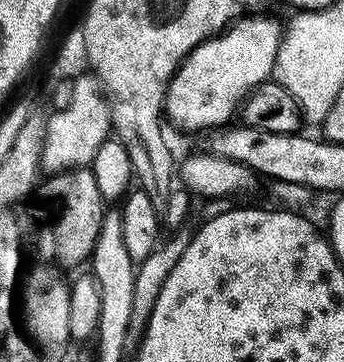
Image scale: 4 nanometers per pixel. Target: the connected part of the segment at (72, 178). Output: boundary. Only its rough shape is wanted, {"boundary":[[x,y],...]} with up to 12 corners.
{"boundary":[[90,167],[41,186],[38,249],[83,264],[106,210]]}

